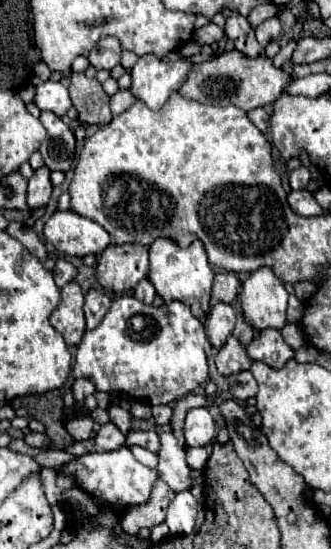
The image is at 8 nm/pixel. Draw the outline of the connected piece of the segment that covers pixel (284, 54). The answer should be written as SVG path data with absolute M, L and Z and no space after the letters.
M297 40L290 41L287 46L281 48L278 54L272 59L277 67L282 67L287 61L290 60L297 45Z

